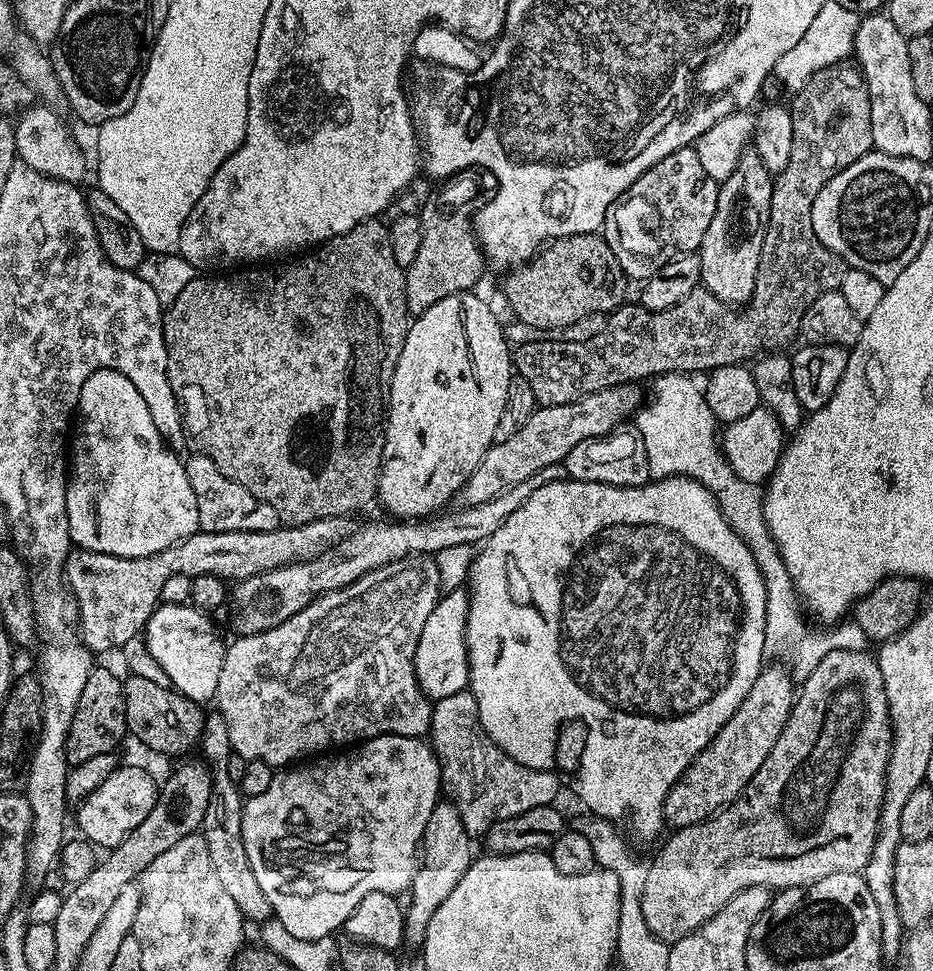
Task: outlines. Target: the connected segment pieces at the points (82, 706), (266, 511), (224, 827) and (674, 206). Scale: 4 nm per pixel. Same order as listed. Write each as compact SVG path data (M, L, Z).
M93 667L86 678L86 686L82 686L82 698L78 698L78 710L74 710L74 722L70 722L66 738L64 753L69 765L87 762L98 754L116 752L124 736L128 735L124 680L116 677L108 668Z
M192 454L184 460L186 478L190 478L190 490L194 490L194 502L198 502L198 522L202 532L261 532L281 527L278 510L270 502L262 502L246 490L234 478L226 478L222 470L208 456Z
M212 710L205 715L204 733L200 735L199 751L204 751L203 759L211 768L212 789L210 800L206 802L206 814L200 823L200 832L206 842L206 850L210 850L210 863L214 865L222 886L234 898L238 910L245 921L263 922L273 915L271 902L262 894L262 886L258 886L258 878L254 878L254 870L250 870L250 857L246 855L246 842L242 842L242 814L245 797L241 796L237 784L227 773L227 760L232 755L230 746L230 730L226 726L226 718L219 710Z
M692 146L666 154L662 162L639 176L608 207L602 229L604 240L614 250L614 258L618 258L618 266L622 266L625 276L643 282L675 256L696 252L706 234L706 226L710 226L710 218L714 218L719 189L720 184L706 174Z

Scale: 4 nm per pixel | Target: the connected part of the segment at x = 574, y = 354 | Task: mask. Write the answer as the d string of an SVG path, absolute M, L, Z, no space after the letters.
M839 62L817 70L795 93L796 101L790 104L794 128L790 162L786 162L786 170L782 170L774 180L768 227L764 230L762 242L762 258L758 262L754 294L748 299L746 307L743 310L730 310L729 305L701 286L686 294L686 298L682 298L678 306L670 306L670 310L631 312L628 306L617 308L608 316L604 329L583 346L578 342L565 340L521 344L514 352L514 368L519 379L525 380L530 390L534 390L537 405L572 404L586 394L594 394L598 390L606 390L619 384L641 382L647 376L667 376L670 372L707 374L713 368L744 364L757 354L784 350L792 339L797 339L802 314L810 306L810 302L814 302L818 294L837 291L846 271L844 261L830 249L824 248L814 234L810 222L813 195L822 190L822 186L831 176L838 174L867 152L873 151L868 89L864 86L859 67L847 68L846 65L848 64Z

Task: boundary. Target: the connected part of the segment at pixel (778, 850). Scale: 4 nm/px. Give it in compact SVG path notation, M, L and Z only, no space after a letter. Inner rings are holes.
M831 648L810 670L810 674L799 685L798 695L795 697L792 712L788 716L786 726L782 734L778 734L778 742L774 742L774 750L762 762L758 774L744 788L743 792L732 803L721 808L715 816L709 816L707 820L691 824L685 828L677 828L671 833L672 837L660 848L660 853L648 864L646 874L646 886L642 889L642 915L646 918L646 926L660 940L664 940L669 946L677 944L686 934L698 930L734 894L738 894L747 888L762 888L767 886L772 890L785 888L801 888L807 884L818 882L818 878L826 878L826 874L838 874L839 872L860 872L870 858L870 850L874 848L876 835L878 834L878 822L880 821L880 807L884 797L884 779L886 778L886 766L892 749L892 723L886 706L886 686L882 682L882 670L878 666L875 655L870 651L859 652L856 648Z

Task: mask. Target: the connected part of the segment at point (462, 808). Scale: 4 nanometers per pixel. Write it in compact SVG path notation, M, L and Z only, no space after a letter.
M465 690L459 692L458 694L450 694L450 698L442 698L441 700L435 701L432 705L432 731L430 733L430 743L432 746L433 752L435 752L438 759L440 759L440 778L443 784L443 787L446 789L447 795L448 792L450 795L451 803L455 804L458 814L462 818L462 826L466 826L468 835L473 838L483 837L484 833L490 830L490 826L494 822L499 820L505 820L510 818L514 814L526 814L526 810L534 810L538 806L546 806L547 804L552 804L555 801L555 796L560 792L560 784L562 788L562 780L555 771L549 770L543 772L537 768L527 768L522 766L518 762L514 762L514 758L510 758L510 754L506 754L498 747L494 741L491 740L489 736L484 735L484 727L480 725L480 719L478 718L478 702L474 698L474 694L471 690Z

